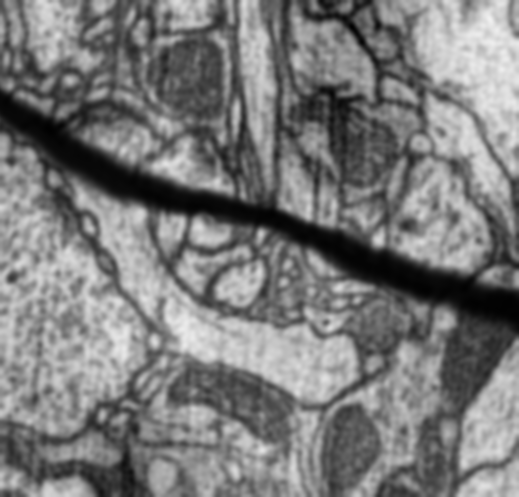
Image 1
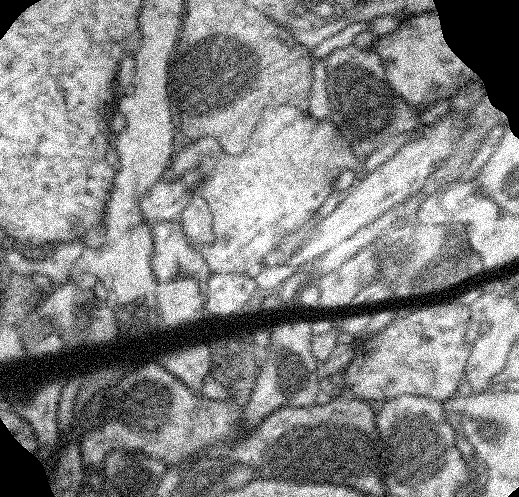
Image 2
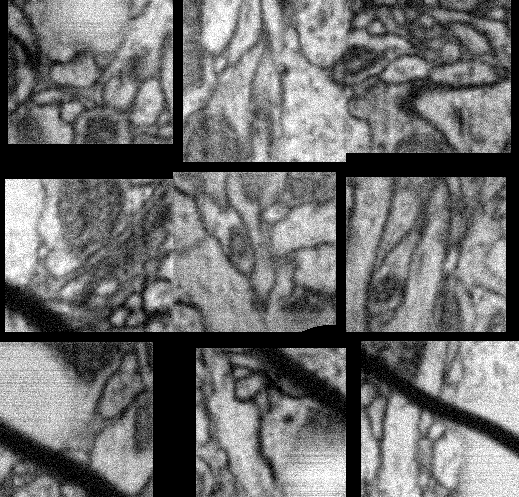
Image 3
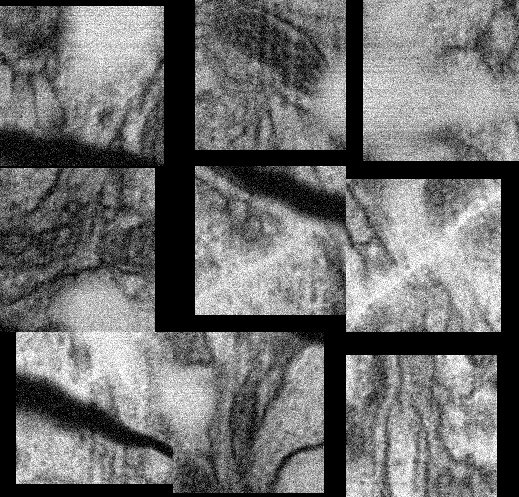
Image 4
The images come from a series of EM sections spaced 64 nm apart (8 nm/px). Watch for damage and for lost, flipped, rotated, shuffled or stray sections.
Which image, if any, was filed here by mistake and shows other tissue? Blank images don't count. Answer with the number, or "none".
none

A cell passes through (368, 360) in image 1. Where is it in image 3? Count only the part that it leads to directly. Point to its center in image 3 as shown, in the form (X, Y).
(275, 213)

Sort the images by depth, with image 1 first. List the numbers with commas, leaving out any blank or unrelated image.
1, 2, 4, 3

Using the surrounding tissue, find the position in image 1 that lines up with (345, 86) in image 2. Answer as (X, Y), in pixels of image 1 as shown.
(163, 79)

